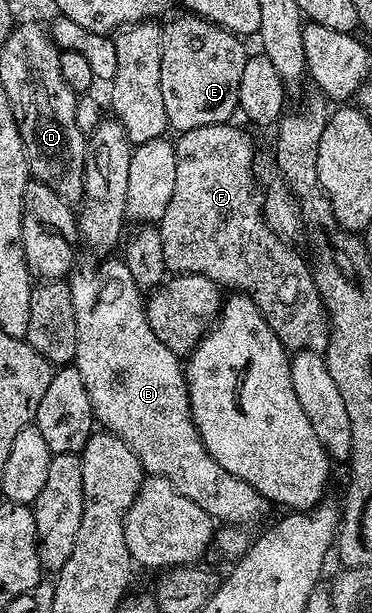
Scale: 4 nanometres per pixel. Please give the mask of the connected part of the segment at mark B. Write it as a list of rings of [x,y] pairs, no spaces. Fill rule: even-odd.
[[[104,259],[101,265],[84,265],[81,264],[76,272],[70,277],[72,287],[72,298],[74,299],[74,311],[76,312],[76,334],[78,335],[78,347],[76,348],[76,360],[74,368],[82,375],[82,383],[86,383],[86,395],[90,395],[90,403],[92,404],[92,415],[97,422],[100,421],[105,430],[120,437],[122,443],[126,443],[126,447],[130,447],[130,451],[134,451],[134,455],[138,455],[138,459],[142,463],[145,474],[153,477],[161,477],[170,482],[178,492],[186,495],[186,499],[190,499],[194,503],[198,503],[198,507],[202,507],[202,511],[206,511],[217,522],[227,523],[229,526],[248,527],[251,521],[256,521],[264,513],[266,502],[262,494],[254,487],[250,487],[250,483],[246,483],[242,479],[238,479],[238,475],[230,475],[230,471],[226,471],[216,462],[210,455],[210,451],[206,451],[206,447],[202,443],[202,439],[196,430],[196,424],[192,421],[192,412],[190,411],[190,399],[188,398],[188,384],[184,378],[185,366],[182,364],[181,358],[170,351],[170,347],[166,347],[166,343],[161,343],[158,335],[154,335],[154,331],[150,331],[150,323],[144,314],[146,304],[145,298],[142,296],[142,290],[138,287],[138,283],[134,283],[134,275],[130,275],[130,267],[126,267],[123,259],[116,261],[108,261],[112,259]]]

